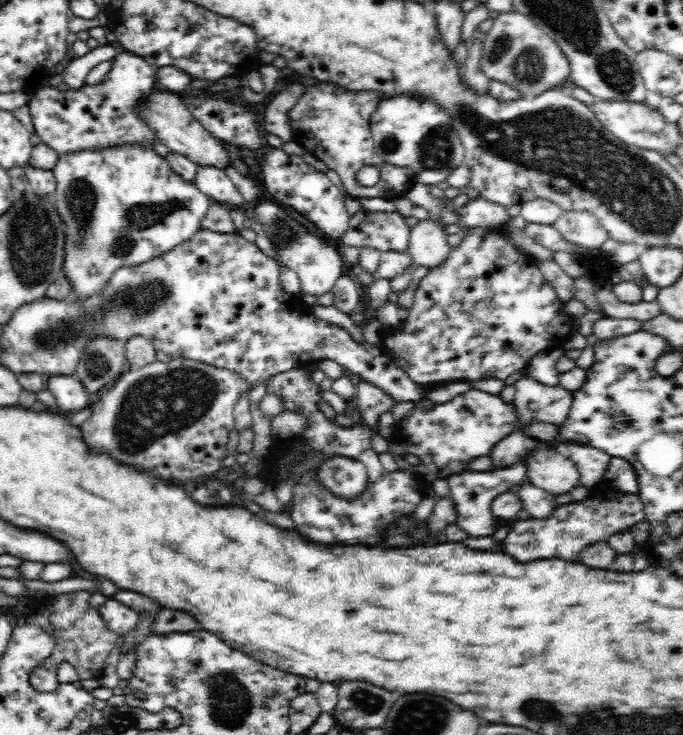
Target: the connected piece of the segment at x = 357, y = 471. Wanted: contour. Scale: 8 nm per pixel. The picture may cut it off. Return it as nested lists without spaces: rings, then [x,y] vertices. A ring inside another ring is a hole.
[[[336,456],[334,462],[324,462],[316,468],[316,482],[332,496],[354,502],[368,490],[368,466],[360,460]]]

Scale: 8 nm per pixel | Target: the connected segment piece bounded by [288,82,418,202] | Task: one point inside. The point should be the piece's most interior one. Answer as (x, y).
(333, 123)

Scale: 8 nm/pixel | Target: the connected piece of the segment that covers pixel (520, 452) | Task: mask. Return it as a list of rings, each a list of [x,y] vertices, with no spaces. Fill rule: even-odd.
[[[514,430],[510,436],[506,436],[504,440],[500,440],[492,448],[492,452],[488,454],[488,458],[490,458],[492,466],[494,466],[492,472],[508,468],[512,464],[518,464],[534,444],[538,444],[538,442],[532,440],[532,438],[528,438],[522,430]]]

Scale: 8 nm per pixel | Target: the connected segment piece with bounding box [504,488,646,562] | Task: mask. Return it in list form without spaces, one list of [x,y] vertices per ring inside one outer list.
[[[610,488],[604,496],[588,496],[586,500],[578,504],[558,506],[552,516],[548,518],[528,518],[528,520],[514,520],[512,532],[506,538],[506,552],[516,556],[520,562],[528,560],[544,560],[544,558],[556,558],[556,560],[570,560],[578,562],[580,554],[598,542],[606,542],[616,532],[630,530],[640,520],[646,520],[644,502],[638,494],[622,494],[614,488]]]

